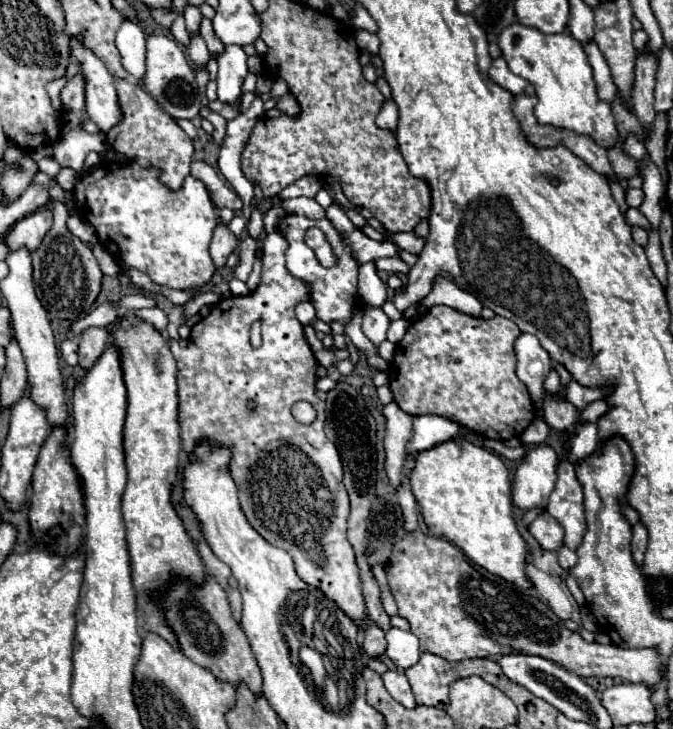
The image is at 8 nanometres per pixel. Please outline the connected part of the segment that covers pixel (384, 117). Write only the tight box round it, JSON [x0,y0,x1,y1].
[377,99,397,131]

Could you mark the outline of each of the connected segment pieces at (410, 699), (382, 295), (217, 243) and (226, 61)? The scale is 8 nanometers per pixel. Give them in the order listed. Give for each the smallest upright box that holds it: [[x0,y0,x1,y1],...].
[[383,671,417,709],[359,261,387,307],[211,225,237,269],[217,45,249,103]]

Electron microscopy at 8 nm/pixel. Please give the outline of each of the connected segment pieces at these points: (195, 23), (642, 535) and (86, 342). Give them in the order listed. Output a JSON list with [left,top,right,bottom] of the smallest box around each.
[[185,7,201,39],[631,521,647,565],[79,327,109,369]]

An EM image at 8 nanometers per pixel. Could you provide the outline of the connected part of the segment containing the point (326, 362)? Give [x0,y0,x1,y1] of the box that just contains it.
[315,349,349,368]

